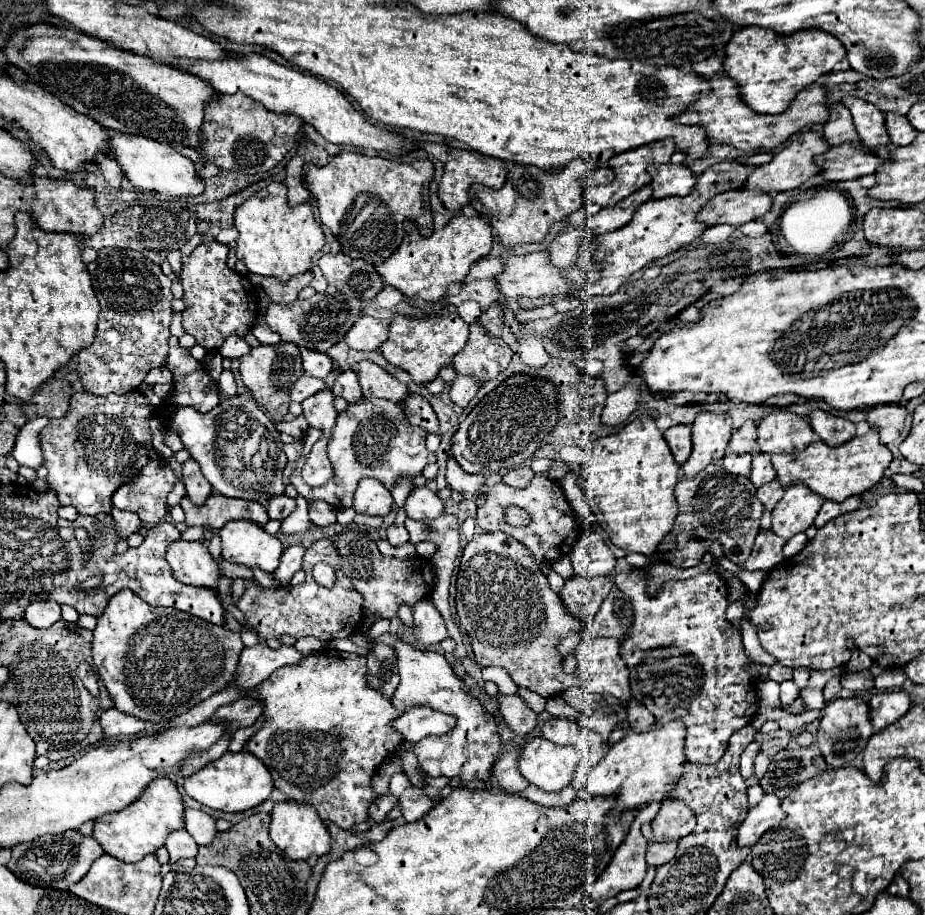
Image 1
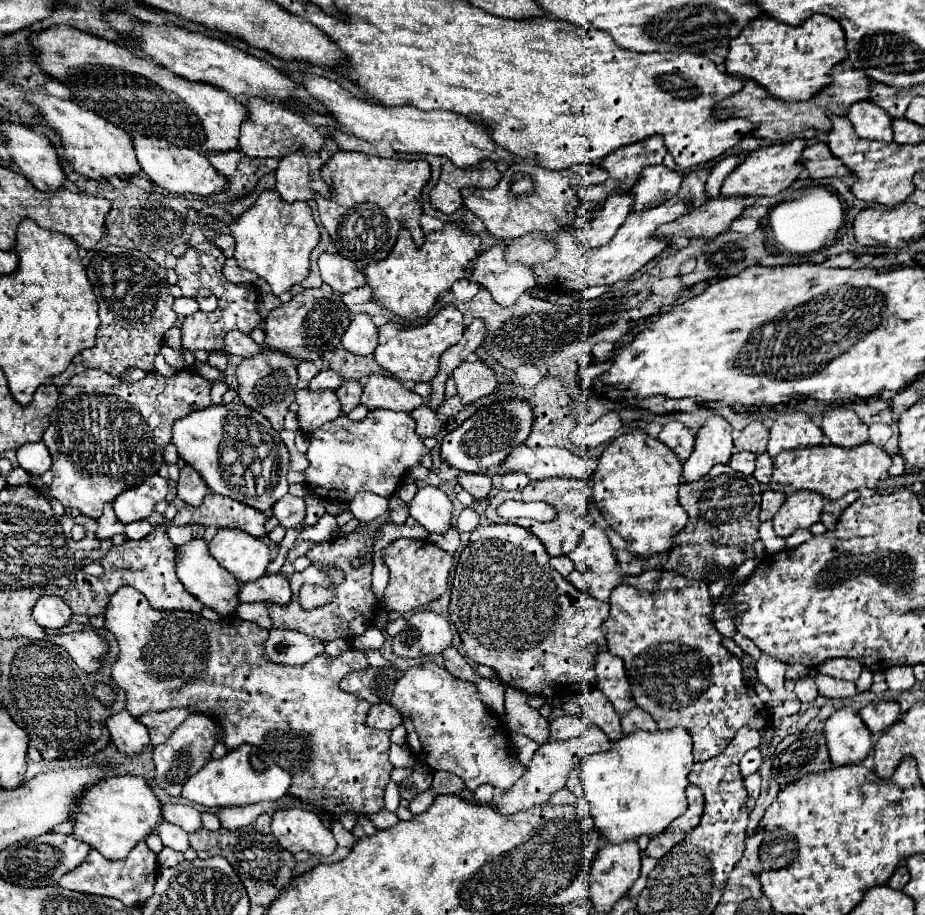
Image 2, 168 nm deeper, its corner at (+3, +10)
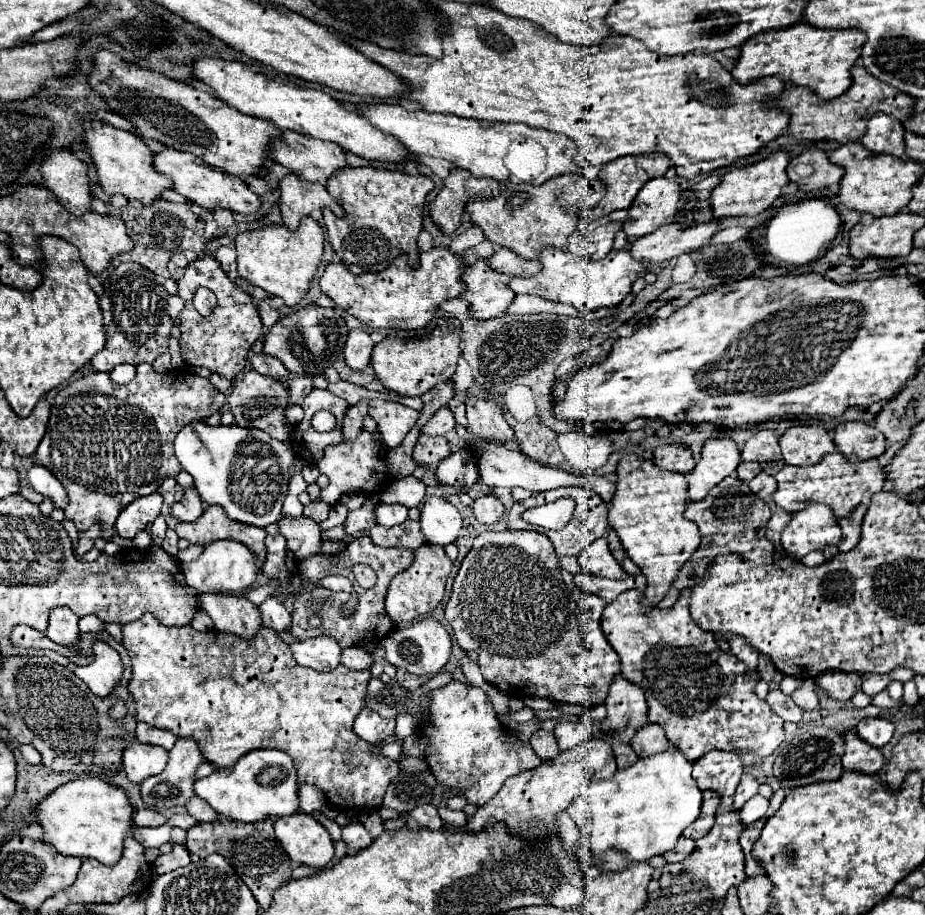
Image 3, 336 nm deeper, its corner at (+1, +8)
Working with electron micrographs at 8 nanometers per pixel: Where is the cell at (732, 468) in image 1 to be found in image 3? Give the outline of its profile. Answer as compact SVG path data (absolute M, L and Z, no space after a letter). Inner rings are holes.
M742 461L742 463L738 465L738 469L736 469L736 477L742 479L742 481L750 481L750 479L754 479L760 471L762 471L762 469L758 467L758 463L754 463L754 461L750 461L750 463Z

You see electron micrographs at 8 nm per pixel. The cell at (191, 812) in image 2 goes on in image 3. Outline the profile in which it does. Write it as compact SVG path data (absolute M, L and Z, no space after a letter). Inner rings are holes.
M152 809L134 811L134 825L136 827L158 827L164 823L168 823L168 817L160 811L152 811Z

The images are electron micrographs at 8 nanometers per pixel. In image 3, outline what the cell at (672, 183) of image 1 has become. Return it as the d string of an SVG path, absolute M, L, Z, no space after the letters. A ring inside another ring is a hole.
M666 177L650 179L636 195L628 209L628 221L622 231L632 237L642 237L674 221L682 189L680 183Z

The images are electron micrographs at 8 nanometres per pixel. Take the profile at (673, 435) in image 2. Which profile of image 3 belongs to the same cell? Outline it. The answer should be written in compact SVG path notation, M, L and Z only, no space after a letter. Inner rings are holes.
M666 443L658 445L654 451L654 463L668 471L688 473L694 467L692 451L682 443Z

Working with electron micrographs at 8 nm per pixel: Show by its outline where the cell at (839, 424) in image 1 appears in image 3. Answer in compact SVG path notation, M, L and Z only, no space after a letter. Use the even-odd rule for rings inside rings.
M846 421L834 429L834 443L838 451L852 463L880 457L886 449L884 435L862 421Z

